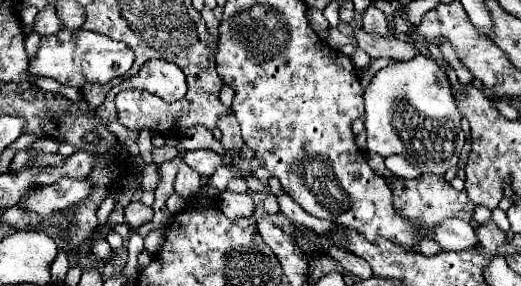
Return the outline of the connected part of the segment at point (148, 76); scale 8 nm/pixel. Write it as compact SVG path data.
M152 59L142 65L138 75L122 81L120 85L112 87L112 95L116 97L124 89L146 89L152 95L162 97L168 103L174 103L184 97L186 93L186 77L180 71L180 67L164 61L164 59Z

